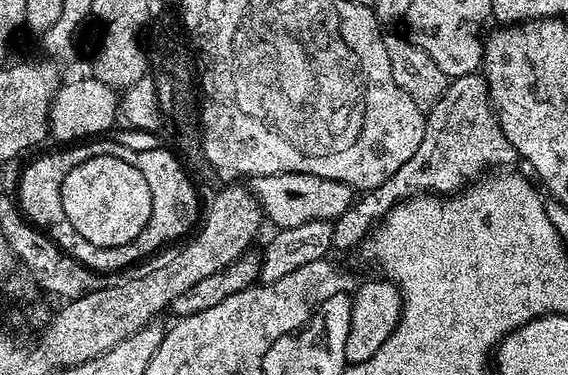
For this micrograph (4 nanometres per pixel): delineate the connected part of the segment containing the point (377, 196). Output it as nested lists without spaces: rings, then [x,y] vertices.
[[[473,74],[471,76],[457,76],[455,79],[449,83],[448,88],[442,94],[442,98],[438,98],[438,102],[434,105],[433,108],[427,109],[426,115],[424,117],[424,133],[422,134],[422,146],[418,146],[418,150],[414,150],[414,155],[405,162],[400,169],[394,170],[394,174],[390,178],[386,178],[386,182],[382,182],[382,186],[374,186],[373,188],[367,189],[363,193],[364,196],[361,198],[353,199],[352,205],[349,206],[347,210],[345,210],[337,220],[331,221],[332,225],[332,242],[333,245],[341,248],[342,251],[348,252],[351,248],[356,247],[356,249],[363,245],[364,241],[368,239],[368,233],[372,231],[373,228],[376,227],[377,223],[383,220],[386,214],[390,214],[390,210],[394,210],[394,206],[396,204],[401,204],[403,200],[408,200],[411,196],[422,196],[425,194],[455,194],[465,186],[481,179],[489,170],[504,170],[509,166],[515,165],[512,163],[517,163],[518,157],[516,155],[516,151],[514,150],[514,146],[510,146],[510,142],[506,138],[506,134],[502,132],[502,126],[498,122],[498,118],[496,117],[496,112],[492,109],[491,103],[488,98],[488,84],[484,80],[483,75]]]

